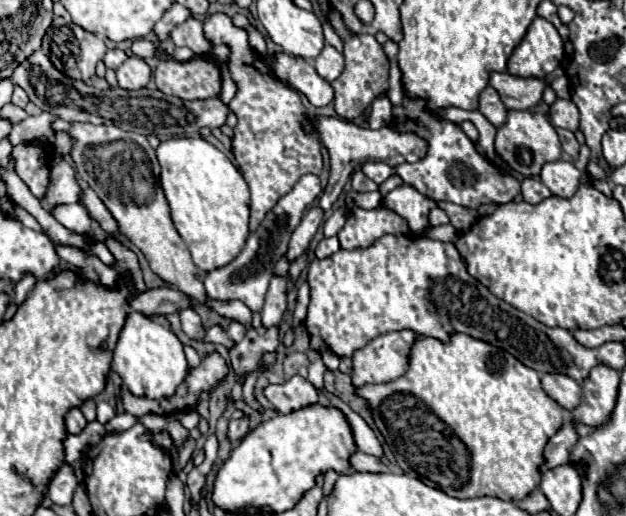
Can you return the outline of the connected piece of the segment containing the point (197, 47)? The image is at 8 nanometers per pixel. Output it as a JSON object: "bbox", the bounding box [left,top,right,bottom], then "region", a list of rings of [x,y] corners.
{"bbox":[171,18,211,54],"region":[[[191,18],[183,24],[177,24],[171,32],[171,38],[175,46],[187,46],[195,54],[207,54],[211,50],[211,44],[203,36],[203,22],[199,18]]]}

